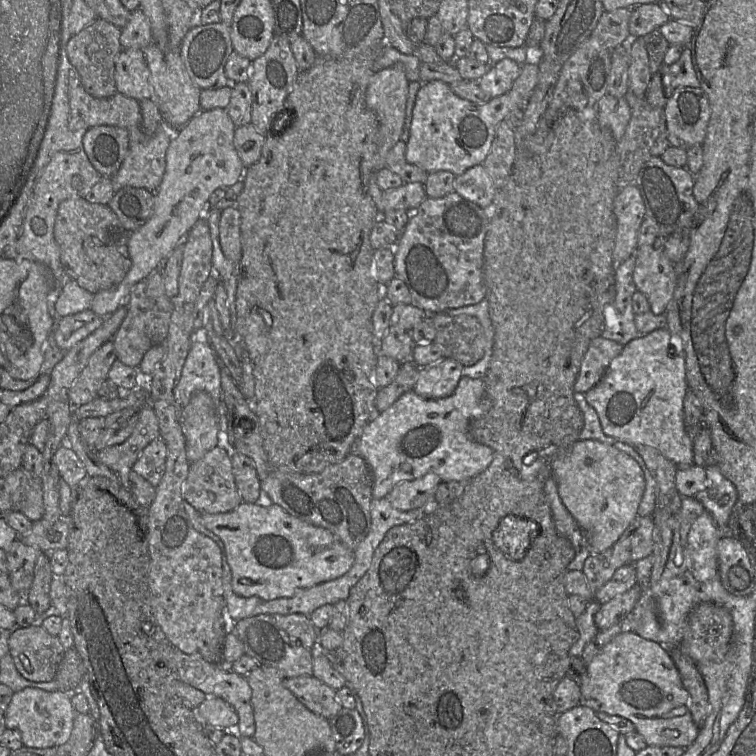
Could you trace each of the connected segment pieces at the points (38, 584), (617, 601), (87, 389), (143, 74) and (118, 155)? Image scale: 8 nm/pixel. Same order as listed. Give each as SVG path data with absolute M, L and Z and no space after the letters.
M41 553L34 567L31 587L24 596L24 600L36 611L37 616L51 606L49 592L53 577L49 553Z
M635 585L626 593L600 604L595 615L595 624L599 630L621 624L634 610L643 593L643 587Z
M112 341L98 348L89 358L86 367L79 374L68 392L68 400L72 408L87 404L98 397L98 389L117 360Z
M123 49L116 59L115 81L119 93L137 101L152 98L150 70L143 50Z
M109 125L90 128L83 137L85 152L102 177L112 178L129 150L127 130Z

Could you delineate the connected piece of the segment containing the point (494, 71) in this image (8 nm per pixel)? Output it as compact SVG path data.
M510 58L492 63L491 68L478 79L478 85L489 99L500 96L512 89L514 81L520 74L521 66Z

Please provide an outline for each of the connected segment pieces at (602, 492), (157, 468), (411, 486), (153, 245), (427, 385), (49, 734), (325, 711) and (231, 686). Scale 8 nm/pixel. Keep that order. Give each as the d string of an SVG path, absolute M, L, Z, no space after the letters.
M579 439L550 460L551 477L567 510L583 531L591 553L611 548L638 517L645 477L638 463L612 445Z
M161 438L150 442L131 469L156 487L165 471L167 448Z
M433 473L418 479L402 481L394 486L387 499L398 510L421 509L434 494L440 482L440 478Z
M215 108L200 111L171 135L165 172L155 191L153 214L144 226L130 233L131 267L118 286L94 294L91 310L95 314L106 318L124 305L132 287L157 270L180 241L186 242L185 235L199 220L211 194L242 181L245 168L234 147L234 133L235 125L227 110Z
M444 357L431 366L419 368L414 391L427 399L446 398L455 391L463 367L457 360Z
M30 686L13 693L5 710L5 725L6 728L19 731L24 746L57 748L69 739L75 714L69 693L62 690L46 691Z
M313 675L285 678L282 683L305 707L328 720L343 708L336 690Z
M175 647L174 659L179 680L201 690L206 696L216 696L224 699L238 714L239 720L235 732L240 737L253 737L255 718L251 703L252 690L245 677L234 672L225 663L209 663L199 655L186 654Z

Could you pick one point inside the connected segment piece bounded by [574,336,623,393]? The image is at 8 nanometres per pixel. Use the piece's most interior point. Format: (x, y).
(601, 351)

